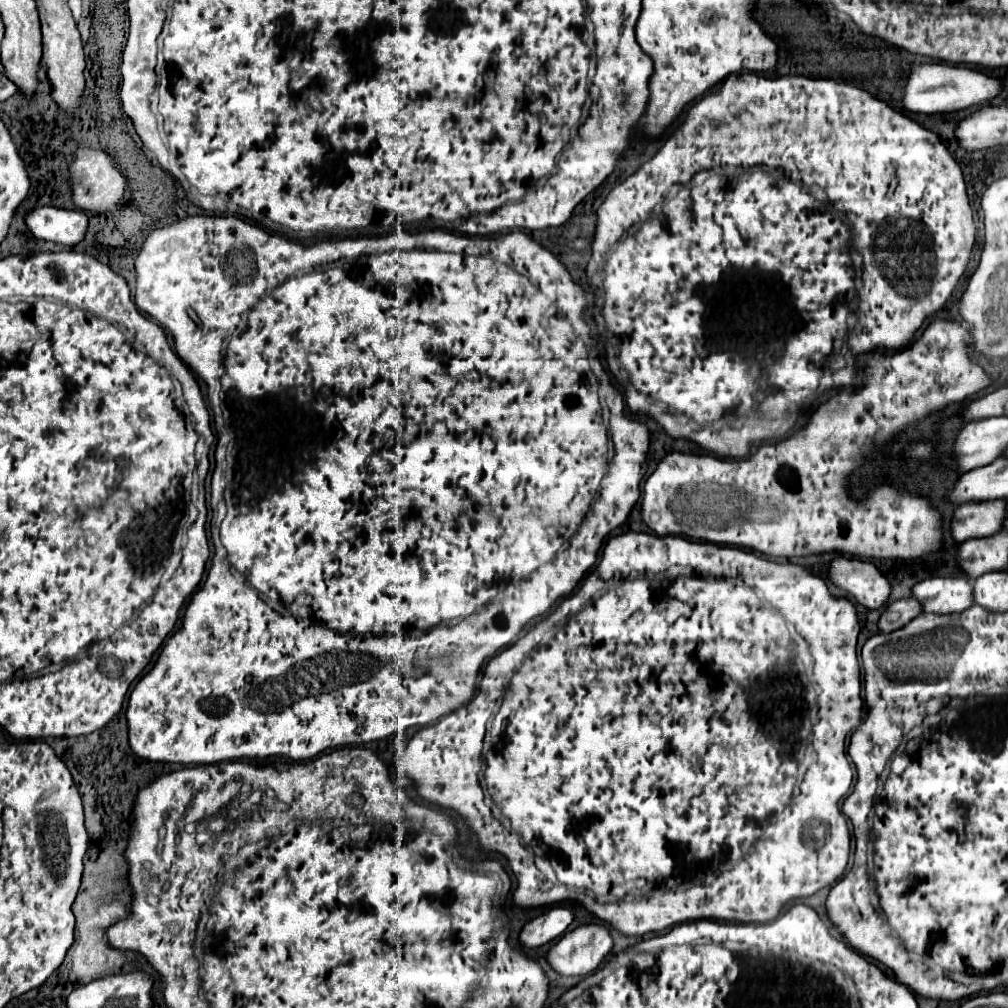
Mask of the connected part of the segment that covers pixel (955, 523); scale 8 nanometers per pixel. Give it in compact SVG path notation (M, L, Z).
M985 501L975 505L961 505L953 513L951 537L963 543L973 537L989 537L1001 529L1001 507L1005 501Z

